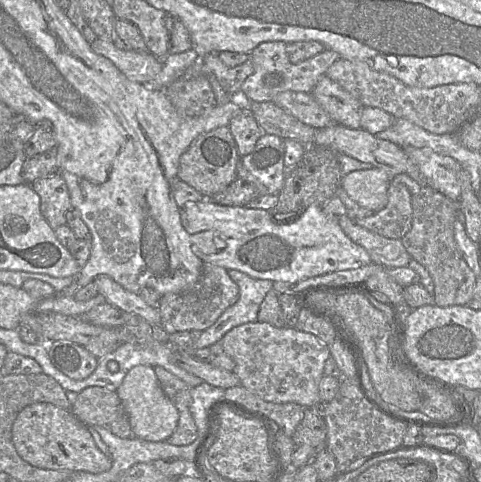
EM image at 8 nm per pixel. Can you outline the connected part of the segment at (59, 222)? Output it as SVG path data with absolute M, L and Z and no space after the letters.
M60 174L35 180L31 188L40 197L40 210L50 227L55 230L66 225L66 213L72 208L70 194Z

